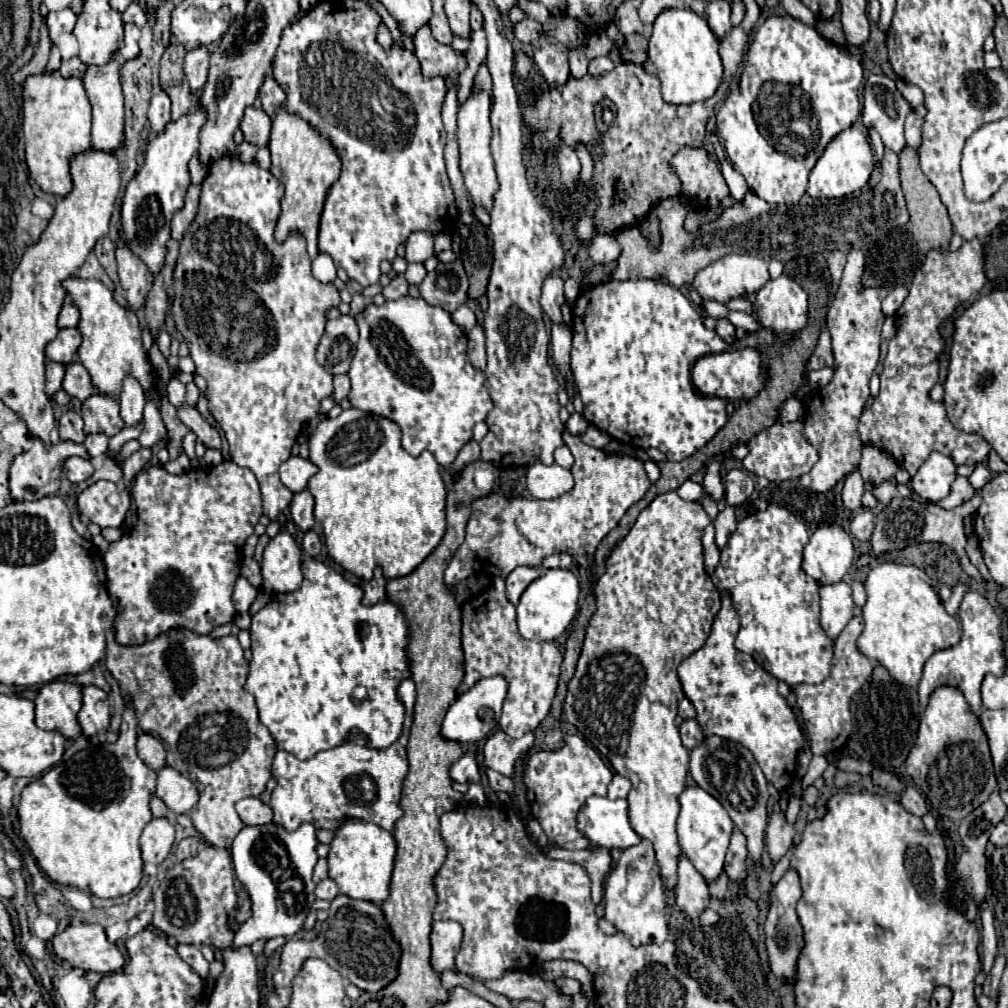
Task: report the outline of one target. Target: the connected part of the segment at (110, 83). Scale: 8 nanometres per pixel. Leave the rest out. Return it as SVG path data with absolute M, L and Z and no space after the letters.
M114 53L110 63L106 63L104 67L88 67L82 81L92 103L92 147L96 151L116 153L124 145L124 95L120 85L118 53Z

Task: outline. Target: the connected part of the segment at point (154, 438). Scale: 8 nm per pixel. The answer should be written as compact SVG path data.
M148 399L148 403L145 403L144 407L144 429L142 429L142 435L138 437L138 441L142 447L152 447L158 441L162 441L164 435L166 435L166 427L162 423L162 417L160 417L158 409L154 407L152 399Z

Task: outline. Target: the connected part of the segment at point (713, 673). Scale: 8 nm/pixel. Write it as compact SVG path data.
M724 593L722 595L722 609L714 619L710 637L706 639L702 649L698 649L694 655L690 655L686 661L680 663L678 677L682 681L684 693L688 695L692 705L696 707L696 721L702 727L704 737L718 735L722 739L742 743L754 755L754 759L760 765L762 773L766 775L768 783L772 783L778 791L786 791L794 779L796 757L804 749L806 739L804 739L802 727L796 719L796 713L788 707L786 699L778 695L778 681L772 675L768 675L768 671L764 671L750 655L734 649L734 639L738 635L738 629L740 629L738 611L734 609L730 595Z

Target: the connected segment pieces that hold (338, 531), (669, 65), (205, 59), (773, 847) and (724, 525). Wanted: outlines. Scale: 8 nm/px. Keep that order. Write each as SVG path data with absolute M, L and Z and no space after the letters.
M348 409L348 411L342 411L342 415L334 417L334 419L322 419L322 423L316 427L316 431L312 433L310 441L308 441L308 447L310 447L310 461L320 469L310 481L308 481L308 491L312 493L316 505L314 505L314 517L316 521L322 525L322 533L324 533L324 539L326 539L326 547L328 547L328 553L330 557L346 571L362 577L362 579L372 579L372 573L376 567L382 567L384 575L390 579L390 577L402 577L402 575L408 575L412 573L434 549L436 545L442 541L444 537L444 531L446 531L446 485L442 481L442 475L440 475L440 465L438 461L434 459L432 453L424 451L420 453L418 457L412 457L410 453L406 453L400 445L400 427L386 419L386 417L380 417L380 415L374 415L374 413L366 413L366 411L358 411L358 409Z
M666 9L654 21L648 57L662 83L662 97L670 105L686 105L710 99L722 83L724 67L718 53L720 41L704 17L690 9Z
M194 47L194 51L186 51L186 79L190 81L192 91L204 87L210 69L210 49Z
M772 813L768 827L766 827L766 847L768 847L768 855L772 859L772 863L778 863L788 849L792 847L794 839L794 827L786 823L784 813Z
M726 505L722 511L718 511L716 519L714 519L714 529L716 529L716 545L718 549L722 549L728 541L728 537L734 533L736 527L736 515L734 509L730 505Z

